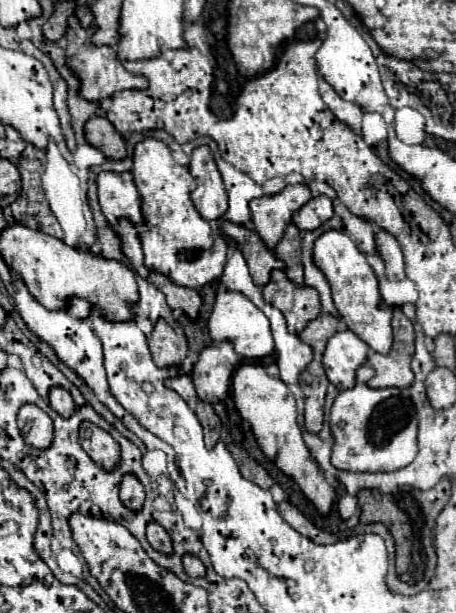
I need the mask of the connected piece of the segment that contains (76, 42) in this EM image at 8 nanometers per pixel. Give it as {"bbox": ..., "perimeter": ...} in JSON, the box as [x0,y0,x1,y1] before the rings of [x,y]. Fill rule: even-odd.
{"bbox":[66,16,148,102],"perimeter":[[[72,16],[70,22],[68,22],[66,56],[68,56],[68,64],[72,66],[72,70],[76,70],[78,78],[82,80],[80,96],[86,98],[86,100],[98,102],[98,100],[110,98],[114,92],[120,92],[120,90],[128,90],[128,88],[144,90],[148,86],[148,80],[144,76],[138,76],[138,74],[128,72],[122,66],[122,62],[120,62],[120,58],[118,58],[118,54],[116,54],[116,50],[112,46],[94,46],[92,44],[91,37],[96,30],[97,28],[95,26],[82,28],[76,16]]]}

